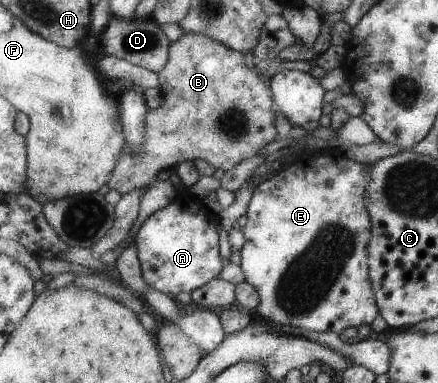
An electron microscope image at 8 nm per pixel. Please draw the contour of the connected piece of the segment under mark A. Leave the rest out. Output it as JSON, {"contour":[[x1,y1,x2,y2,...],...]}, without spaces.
{"contour":[[189,193,177,194,165,207,154,211,141,225,134,237,146,283,153,290,174,297,180,293,191,294,198,287,216,279,224,269,224,259,222,259,220,247,220,222,220,214,210,211,200,199]]}

